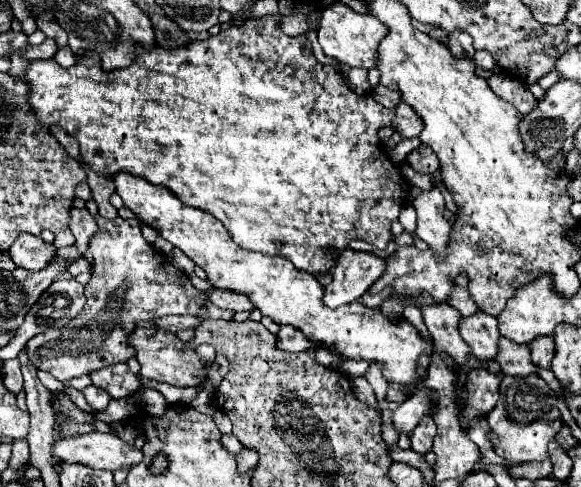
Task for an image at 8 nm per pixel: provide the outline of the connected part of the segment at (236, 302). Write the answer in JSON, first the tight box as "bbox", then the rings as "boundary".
{"bbox":[206,286,254,312],"boundary":[[[210,286],[206,296],[218,308],[228,308],[228,310],[234,310],[234,312],[238,312],[238,310],[252,310],[254,308],[250,304],[250,300],[246,300],[246,296],[242,296],[242,292],[234,292],[234,290],[228,290],[228,288]]]}

